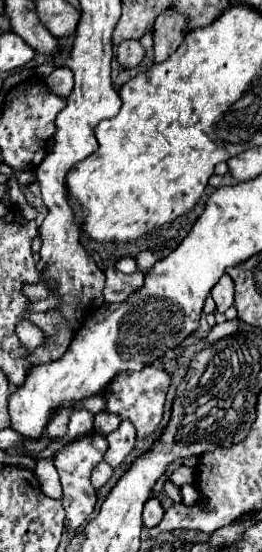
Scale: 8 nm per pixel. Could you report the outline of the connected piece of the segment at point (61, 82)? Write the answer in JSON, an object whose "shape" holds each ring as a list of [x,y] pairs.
{"shape":[[[62,67],[62,69],[54,69],[48,77],[46,77],[46,85],[48,89],[54,91],[54,95],[62,95],[62,99],[66,99],[70,93],[72,93],[72,73]]]}

